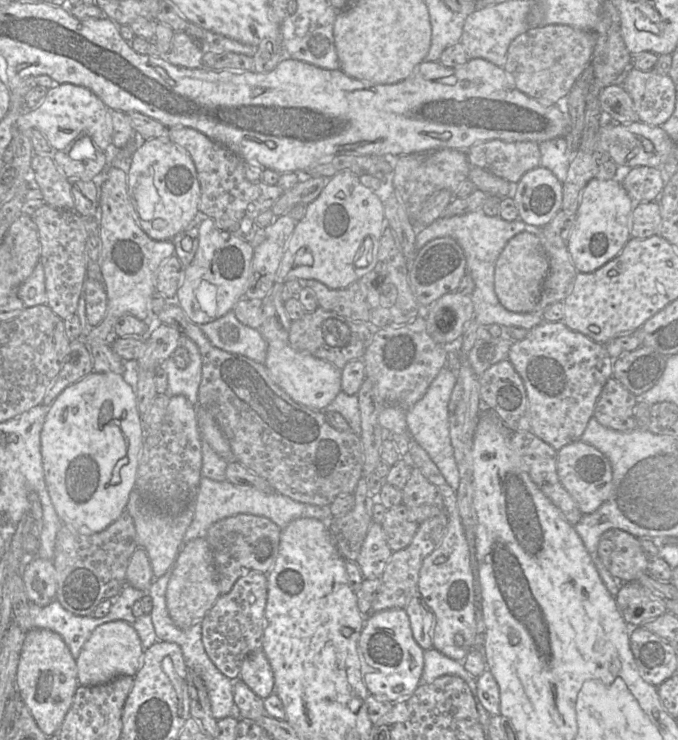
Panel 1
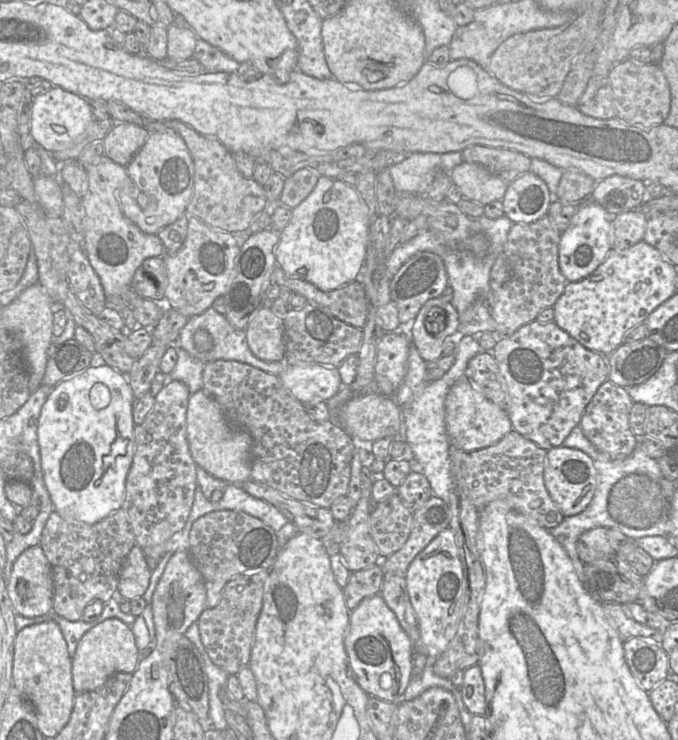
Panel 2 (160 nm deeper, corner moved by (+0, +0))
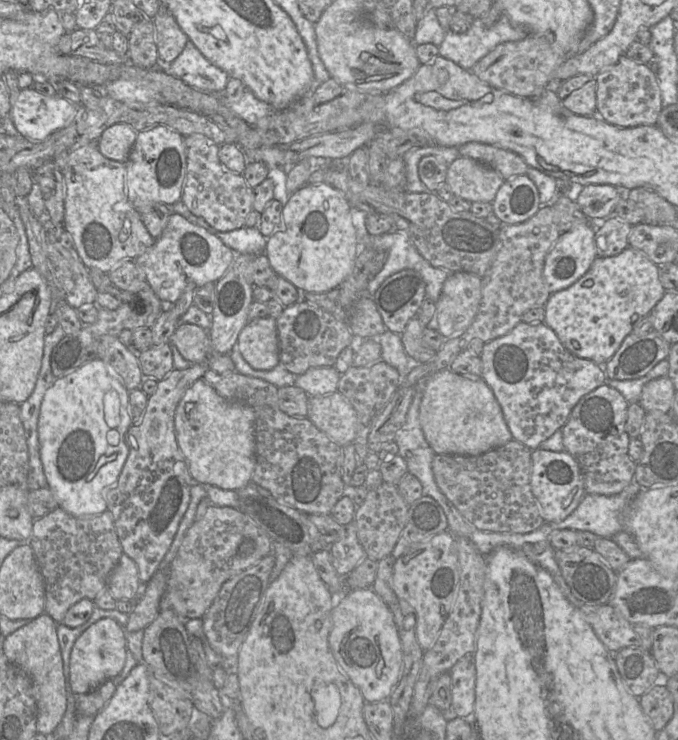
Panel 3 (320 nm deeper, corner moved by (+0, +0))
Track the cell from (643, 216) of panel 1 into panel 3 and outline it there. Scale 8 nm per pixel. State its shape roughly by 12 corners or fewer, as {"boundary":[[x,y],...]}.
{"boundary":[[610,216],[595,227],[597,257],[628,246],[632,225]]}

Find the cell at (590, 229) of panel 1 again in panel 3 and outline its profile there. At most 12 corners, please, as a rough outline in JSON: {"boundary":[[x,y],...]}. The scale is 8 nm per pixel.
{"boundary":[[590,220],[560,234],[546,255],[551,294],[575,283],[597,258]]}

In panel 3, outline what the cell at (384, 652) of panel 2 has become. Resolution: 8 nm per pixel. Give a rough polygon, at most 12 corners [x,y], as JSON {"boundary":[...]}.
{"boundary":[[372,587],[336,599],[328,641],[365,702],[402,674],[394,616]]}

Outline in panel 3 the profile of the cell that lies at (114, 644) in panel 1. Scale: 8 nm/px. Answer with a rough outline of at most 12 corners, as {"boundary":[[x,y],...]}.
{"boundary":[[103,618],[75,641],[69,689],[86,694],[126,661],[126,630]]}

